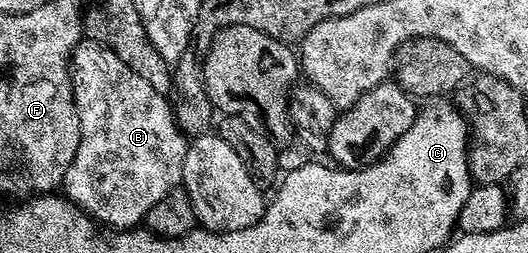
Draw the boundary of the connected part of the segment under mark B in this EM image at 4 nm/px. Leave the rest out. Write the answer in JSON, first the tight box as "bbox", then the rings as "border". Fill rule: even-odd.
{"bbox":[61,42,189,230],"border":[[[79,42],[70,56],[70,80],[76,112],[80,116],[81,140],[61,189],[70,202],[85,210],[103,227],[115,230],[137,227],[158,200],[181,185],[184,156],[189,146],[187,135],[179,130],[169,99],[156,92],[148,80],[136,76],[136,72],[132,72],[116,52],[99,42]]]}

